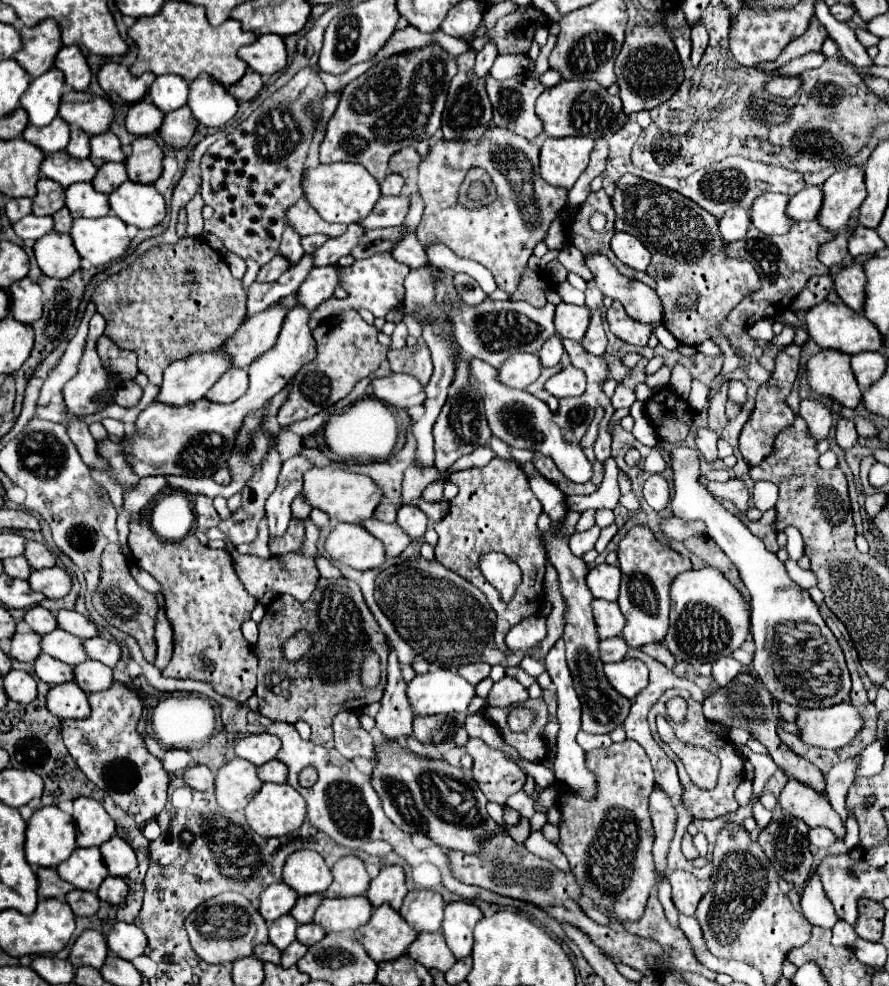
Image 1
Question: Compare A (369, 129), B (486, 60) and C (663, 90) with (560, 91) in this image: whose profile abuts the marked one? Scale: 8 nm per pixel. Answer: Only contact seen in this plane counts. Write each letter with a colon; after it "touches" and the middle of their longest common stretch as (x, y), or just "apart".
A: apart
B: apart
C: touches (622, 105)

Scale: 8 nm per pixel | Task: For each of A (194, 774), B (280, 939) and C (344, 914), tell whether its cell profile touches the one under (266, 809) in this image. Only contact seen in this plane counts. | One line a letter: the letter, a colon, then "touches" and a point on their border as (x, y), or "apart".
A: apart
B: apart
C: apart

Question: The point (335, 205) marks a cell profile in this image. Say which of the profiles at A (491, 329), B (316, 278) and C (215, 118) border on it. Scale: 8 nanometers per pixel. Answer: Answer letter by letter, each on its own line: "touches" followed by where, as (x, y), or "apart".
A: apart
B: apart
C: apart

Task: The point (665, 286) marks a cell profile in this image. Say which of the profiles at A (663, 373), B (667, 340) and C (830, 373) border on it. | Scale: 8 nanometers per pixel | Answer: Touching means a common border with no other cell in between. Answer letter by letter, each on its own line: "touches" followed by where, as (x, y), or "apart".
A: apart
B: touches (671, 333)
C: apart

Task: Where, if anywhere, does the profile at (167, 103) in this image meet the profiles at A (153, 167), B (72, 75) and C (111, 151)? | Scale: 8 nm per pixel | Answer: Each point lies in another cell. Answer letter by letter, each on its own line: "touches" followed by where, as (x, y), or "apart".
A: apart
B: apart
C: apart

